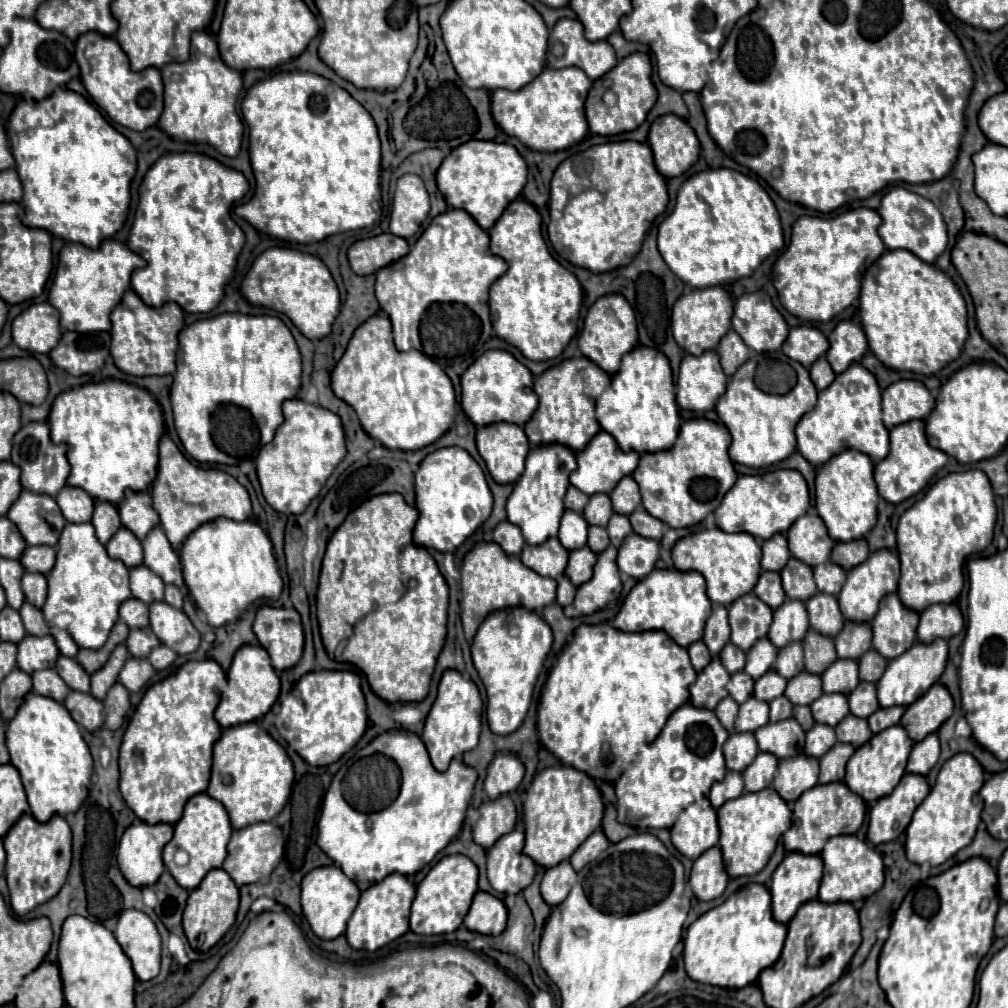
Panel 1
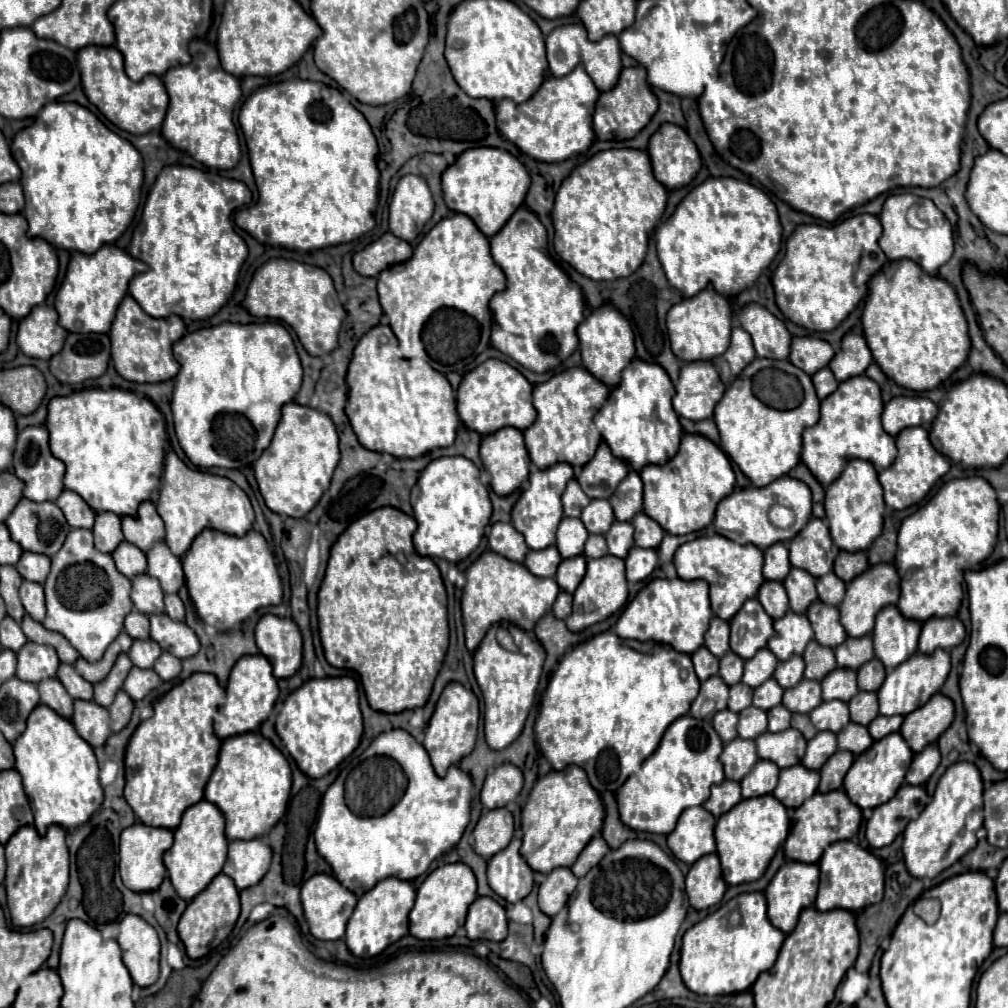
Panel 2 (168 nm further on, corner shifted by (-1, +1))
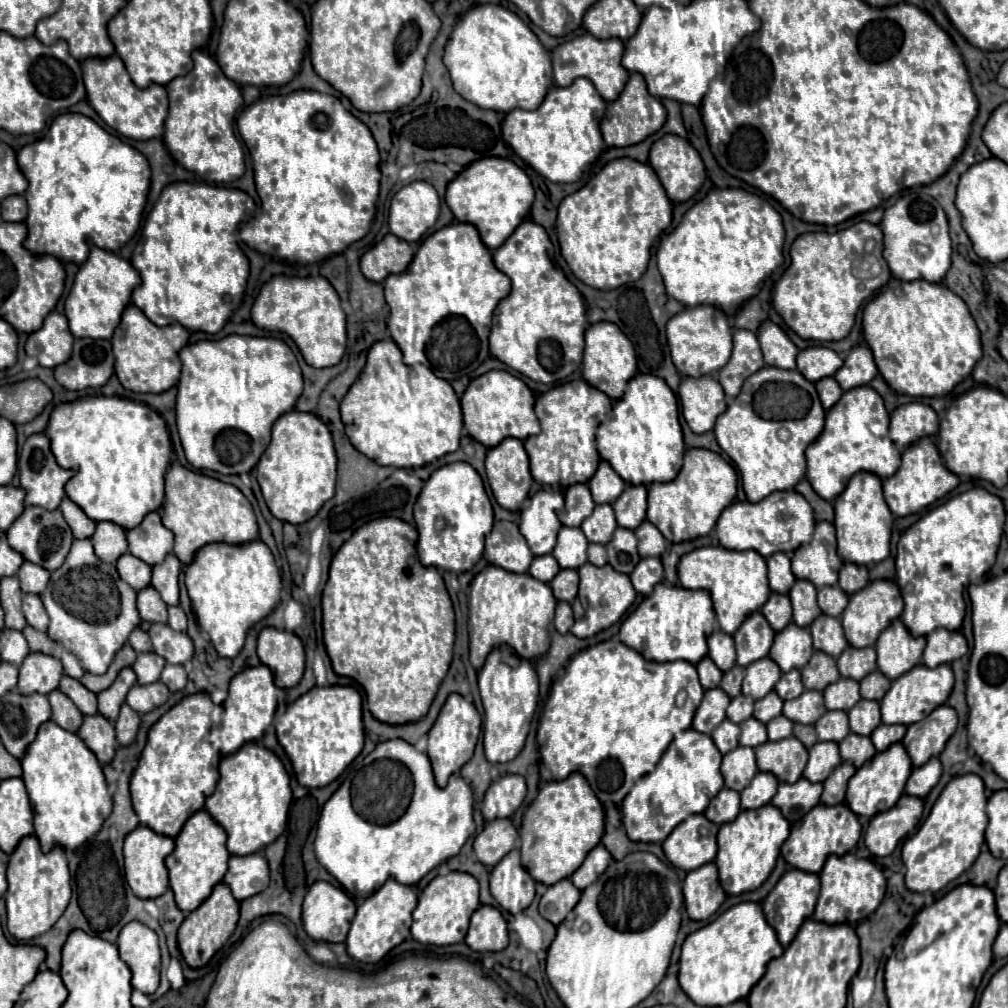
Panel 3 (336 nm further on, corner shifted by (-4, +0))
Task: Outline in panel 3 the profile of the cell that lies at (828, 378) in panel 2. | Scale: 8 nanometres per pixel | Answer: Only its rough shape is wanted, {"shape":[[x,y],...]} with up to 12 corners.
{"shape":[[831,376],[819,380],[821,404],[829,410],[843,394]]}

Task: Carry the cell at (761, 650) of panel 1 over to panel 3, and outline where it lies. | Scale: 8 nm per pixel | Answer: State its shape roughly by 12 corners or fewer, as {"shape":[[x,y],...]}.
{"shape":[[771,658],[745,668],[743,694],[761,700],[781,670]]}

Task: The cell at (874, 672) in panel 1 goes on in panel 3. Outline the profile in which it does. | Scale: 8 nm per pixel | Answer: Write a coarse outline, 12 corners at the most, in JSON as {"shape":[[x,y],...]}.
{"shape":[[877,670],[865,676],[861,698],[879,702],[891,680]]}

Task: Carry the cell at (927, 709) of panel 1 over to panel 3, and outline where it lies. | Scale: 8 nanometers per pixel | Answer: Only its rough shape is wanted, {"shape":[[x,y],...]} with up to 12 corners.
{"shape":[[947,704],[907,726],[901,740],[917,768],[939,756],[957,728]]}

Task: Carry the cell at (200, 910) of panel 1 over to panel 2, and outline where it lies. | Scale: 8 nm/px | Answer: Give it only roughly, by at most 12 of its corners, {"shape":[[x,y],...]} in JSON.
{"shape":[[220,873],[186,907],[178,935],[188,957],[218,947],[240,899]]}

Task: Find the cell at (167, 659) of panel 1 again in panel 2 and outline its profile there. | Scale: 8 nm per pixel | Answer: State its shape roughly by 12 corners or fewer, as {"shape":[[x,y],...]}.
{"shape":[[168,651],[158,657],[152,669],[168,681],[182,671],[178,657]]}

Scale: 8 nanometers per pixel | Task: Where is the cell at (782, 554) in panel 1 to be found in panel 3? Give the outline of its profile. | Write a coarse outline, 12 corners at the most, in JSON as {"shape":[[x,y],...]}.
{"shape":[[777,552],[767,558],[769,586],[787,594],[795,584],[791,560]]}

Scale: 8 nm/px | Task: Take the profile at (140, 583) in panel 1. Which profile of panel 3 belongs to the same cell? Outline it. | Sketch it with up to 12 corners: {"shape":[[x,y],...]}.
{"shape":[[153,586],[137,592],[141,620],[167,624],[167,604]]}

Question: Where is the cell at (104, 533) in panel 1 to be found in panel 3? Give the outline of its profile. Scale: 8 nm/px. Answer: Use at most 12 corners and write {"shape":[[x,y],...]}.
{"shape":[[97,522],[91,536],[95,554],[115,564],[127,552],[125,530]]}

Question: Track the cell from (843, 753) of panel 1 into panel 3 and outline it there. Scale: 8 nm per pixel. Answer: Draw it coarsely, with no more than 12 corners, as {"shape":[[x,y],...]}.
{"shape":[[843,762],[823,782],[821,804],[843,804],[853,764]]}

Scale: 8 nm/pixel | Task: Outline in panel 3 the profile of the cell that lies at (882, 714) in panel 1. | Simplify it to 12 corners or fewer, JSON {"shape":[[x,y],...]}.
{"shape":[[881,724],[871,740],[877,752],[901,742],[907,726]]}

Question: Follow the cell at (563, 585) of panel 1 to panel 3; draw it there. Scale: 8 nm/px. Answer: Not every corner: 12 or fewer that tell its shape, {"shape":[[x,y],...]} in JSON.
{"shape":[[567,602],[557,604],[553,624],[559,634],[573,626],[573,610]]}

